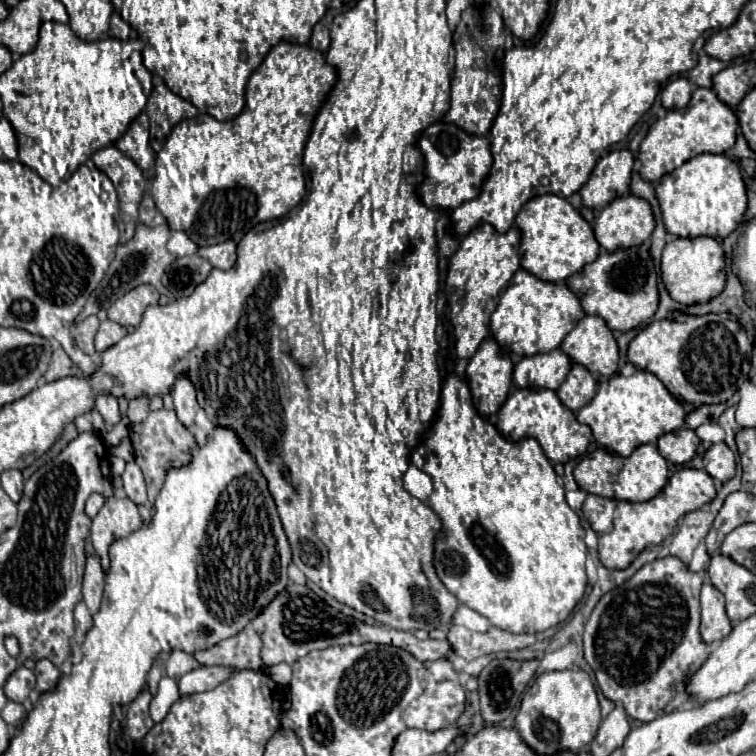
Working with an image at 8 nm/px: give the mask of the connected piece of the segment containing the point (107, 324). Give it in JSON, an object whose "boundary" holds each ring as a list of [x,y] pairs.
{"boundary":[[[110,319],[102,321],[100,327],[98,327],[98,333],[96,333],[96,351],[100,353],[100,351],[112,347],[112,345],[114,345],[116,341],[120,341],[126,333],[128,333],[126,327],[122,327],[122,325],[118,325],[118,323],[110,321]]]}

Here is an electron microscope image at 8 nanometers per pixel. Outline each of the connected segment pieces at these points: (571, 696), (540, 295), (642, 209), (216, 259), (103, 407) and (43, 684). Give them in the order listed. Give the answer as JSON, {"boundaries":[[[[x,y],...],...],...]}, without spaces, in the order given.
{"boundaries":[[[[564,669],[542,673],[526,691],[516,715],[520,737],[542,755],[558,751],[584,751],[600,725],[600,703],[590,675],[582,669]]],[[[518,269],[508,287],[502,291],[500,303],[492,313],[492,335],[504,349],[522,357],[548,353],[564,341],[564,337],[576,327],[576,321],[584,315],[580,299],[566,283],[542,281],[526,269]]],[[[636,195],[616,197],[608,203],[596,223],[594,235],[604,249],[622,249],[624,245],[640,245],[654,231],[654,213],[646,199]]],[[[234,241],[206,245],[206,247],[200,247],[196,253],[200,257],[208,259],[212,263],[212,267],[218,267],[218,269],[230,269],[236,263],[236,243]]],[[[108,395],[96,397],[96,409],[100,411],[100,415],[104,417],[104,423],[108,427],[114,427],[122,419],[120,409],[118,409],[118,401],[114,397],[108,397]]],[[[48,659],[38,661],[34,673],[36,673],[36,677],[38,677],[38,683],[36,683],[38,693],[46,693],[46,691],[54,689],[56,683],[58,683],[58,679],[60,679],[60,671],[58,671],[58,667],[54,667]]]]}

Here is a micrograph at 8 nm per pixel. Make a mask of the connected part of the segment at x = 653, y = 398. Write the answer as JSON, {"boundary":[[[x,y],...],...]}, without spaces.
{"boundary":[[[636,371],[630,377],[616,375],[598,385],[594,399],[576,413],[580,423],[590,425],[594,439],[612,453],[628,457],[638,445],[656,443],[664,433],[672,433],[684,425],[686,411],[664,383],[650,371]]]}

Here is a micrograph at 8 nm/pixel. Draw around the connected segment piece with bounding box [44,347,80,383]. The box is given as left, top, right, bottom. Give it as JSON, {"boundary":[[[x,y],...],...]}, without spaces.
{"boundary":[[[60,347],[52,353],[52,361],[50,361],[50,367],[46,371],[46,381],[56,381],[56,379],[62,379],[62,377],[68,377],[68,375],[78,375],[80,369],[72,363],[72,359],[66,355],[66,351]]]}

